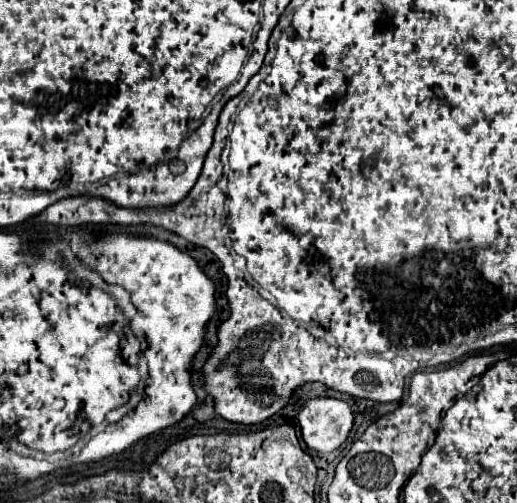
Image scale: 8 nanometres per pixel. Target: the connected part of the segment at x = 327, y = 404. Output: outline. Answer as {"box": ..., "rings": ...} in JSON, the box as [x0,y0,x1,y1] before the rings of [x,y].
{"box":[299,397,353,453],"rings":[[[335,397],[307,399],[299,415],[301,435],[307,447],[319,453],[335,451],[349,435],[353,427],[351,407]]]}

